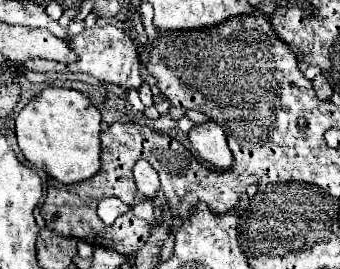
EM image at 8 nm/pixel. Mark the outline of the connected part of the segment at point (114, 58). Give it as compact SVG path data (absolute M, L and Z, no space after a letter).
M94 26L90 30L82 30L78 36L70 40L70 50L78 56L74 64L60 64L52 60L42 60L42 58L32 58L22 64L24 70L32 72L86 72L102 82L112 82L124 88L140 88L142 78L140 78L140 60L136 52L136 42L132 42L118 26Z

